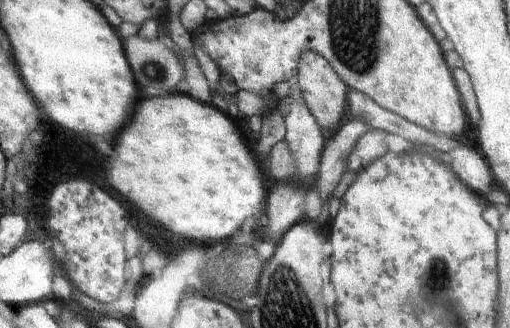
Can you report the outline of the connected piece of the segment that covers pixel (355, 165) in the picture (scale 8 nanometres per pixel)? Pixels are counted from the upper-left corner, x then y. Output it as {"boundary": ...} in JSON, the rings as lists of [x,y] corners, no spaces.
{"boundary":[[[371,130],[363,135],[357,143],[357,147],[353,149],[351,157],[349,157],[348,171],[359,173],[361,169],[371,165],[373,161],[381,159],[389,150],[384,137],[385,132],[383,130]]]}

